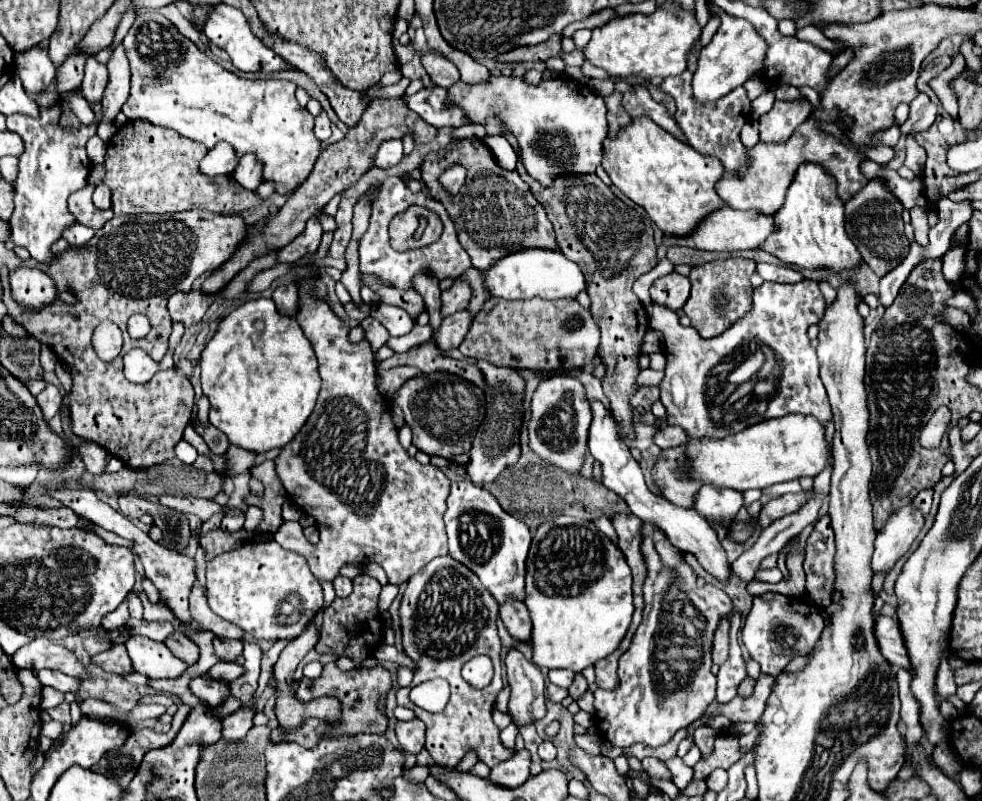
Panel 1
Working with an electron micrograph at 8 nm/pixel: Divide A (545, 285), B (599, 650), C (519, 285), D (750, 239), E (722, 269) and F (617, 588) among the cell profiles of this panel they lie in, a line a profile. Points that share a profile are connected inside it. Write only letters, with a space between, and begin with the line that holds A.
A C
B F
D
E

